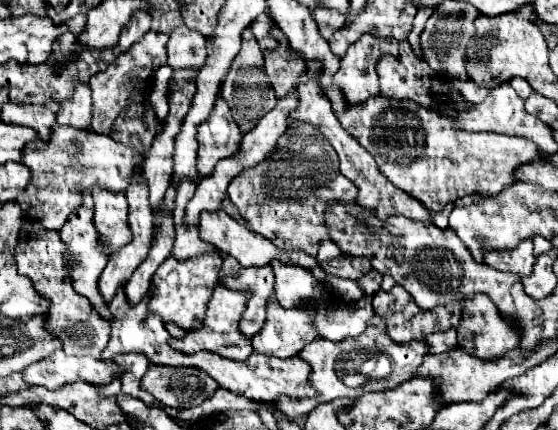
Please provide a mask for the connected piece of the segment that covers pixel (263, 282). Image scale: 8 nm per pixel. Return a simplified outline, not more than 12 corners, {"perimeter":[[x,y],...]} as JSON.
{"perimeter":[[225,256],[219,282],[245,292],[241,332],[257,334],[273,292],[273,268],[241,268]]}

